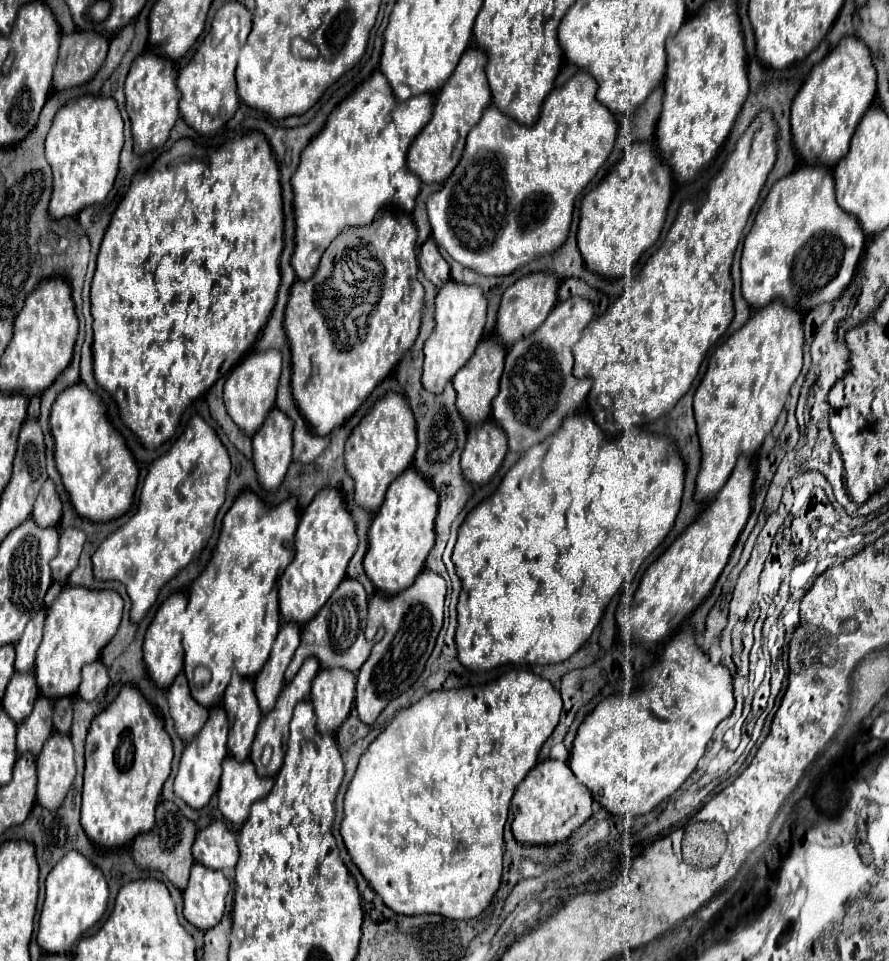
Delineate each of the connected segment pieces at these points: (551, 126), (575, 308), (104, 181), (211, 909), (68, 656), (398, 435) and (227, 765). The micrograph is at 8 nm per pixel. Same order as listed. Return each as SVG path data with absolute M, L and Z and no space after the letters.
M580 72L572 76L558 94L550 94L544 100L538 122L532 126L516 126L516 120L503 114L496 106L484 110L480 122L468 136L460 164L444 186L426 200L434 240L456 262L484 276L506 276L526 262L554 252L564 244L576 198L606 162L618 134L610 110L596 102L596 92L596 80L590 74Z
M568 298L554 306L538 330L508 348L500 390L492 400L492 418L508 434L508 448L512 452L526 452L534 444L552 436L562 418L578 410L578 406L586 400L592 380L576 378L572 374L574 358L570 350L592 318L594 306L590 300Z
M86 94L56 112L46 138L46 160L54 174L54 192L48 208L52 218L78 216L86 206L104 202L118 174L122 146L124 120L114 98Z
M194 864L188 888L184 890L184 918L200 930L216 926L222 920L228 892L230 882L220 870Z
M64 586L54 604L48 608L44 638L36 654L36 680L46 698L74 696L80 686L80 672L86 664L98 660L102 648L114 638L122 620L124 602L116 590L88 590Z
M388 392L384 394L372 410L360 420L360 424L354 428L350 438L346 440L346 470L356 482L356 502L376 512L382 502L386 488L392 484L394 478L398 478L410 464L416 452L416 422L414 414L408 406L408 400L402 394Z
M228 756L222 762L222 780L218 790L220 812L236 826L244 824L250 806L268 796L274 786L274 778L260 778L250 760L238 762Z

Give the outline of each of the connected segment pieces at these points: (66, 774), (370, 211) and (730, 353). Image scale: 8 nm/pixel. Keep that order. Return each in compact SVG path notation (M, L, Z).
M54 732L36 756L38 794L36 802L48 810L56 810L74 782L74 752L70 734Z
M376 70L332 110L322 132L302 150L298 168L292 176L296 212L296 250L292 256L292 266L300 280L308 280L316 272L320 256L344 228L368 226L368 222L374 220L376 212L394 194L398 196L398 204L408 214L414 210L414 200L420 192L422 182L414 172L408 170L406 152L416 134L428 124L428 118L432 116L432 106L434 100L430 94L420 94L404 103L396 102L384 74Z
M776 298L762 310L756 310L738 332L734 332L720 348L716 348L708 362L706 374L694 394L694 416L698 424L698 438L702 450L702 468L696 480L698 502L708 502L720 492L720 488L730 478L730 472L740 454L758 452L766 434L776 424L776 418L780 416L788 400L790 388L802 370L802 346L804 330L800 314L796 310L790 310L788 306L784 306L784 302Z

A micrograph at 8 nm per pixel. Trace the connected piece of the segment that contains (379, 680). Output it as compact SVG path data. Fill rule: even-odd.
M422 570L412 586L406 590L384 596L376 592L368 606L368 628L366 634L376 634L378 626L386 628L386 634L380 642L374 644L370 658L358 670L356 682L356 712L364 724L372 724L378 714L400 694L404 694L422 674L426 660L434 650L436 636L442 628L446 598L446 582L440 574Z

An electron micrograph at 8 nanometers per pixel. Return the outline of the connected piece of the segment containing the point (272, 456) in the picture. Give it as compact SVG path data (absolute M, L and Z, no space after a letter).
M272 408L262 428L252 436L254 468L266 490L276 490L292 462L294 422L278 408Z

